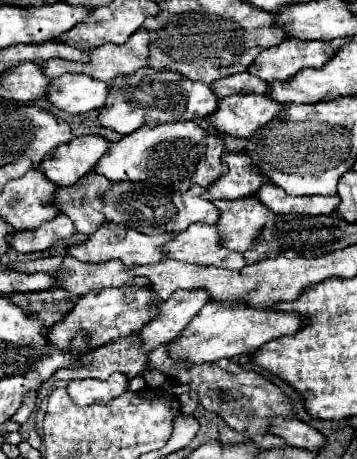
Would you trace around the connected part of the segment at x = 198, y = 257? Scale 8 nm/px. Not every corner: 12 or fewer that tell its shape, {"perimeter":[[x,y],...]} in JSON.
{"perimeter":[[193,224],[161,250],[173,260],[241,270],[243,254],[219,244],[215,226]]}

